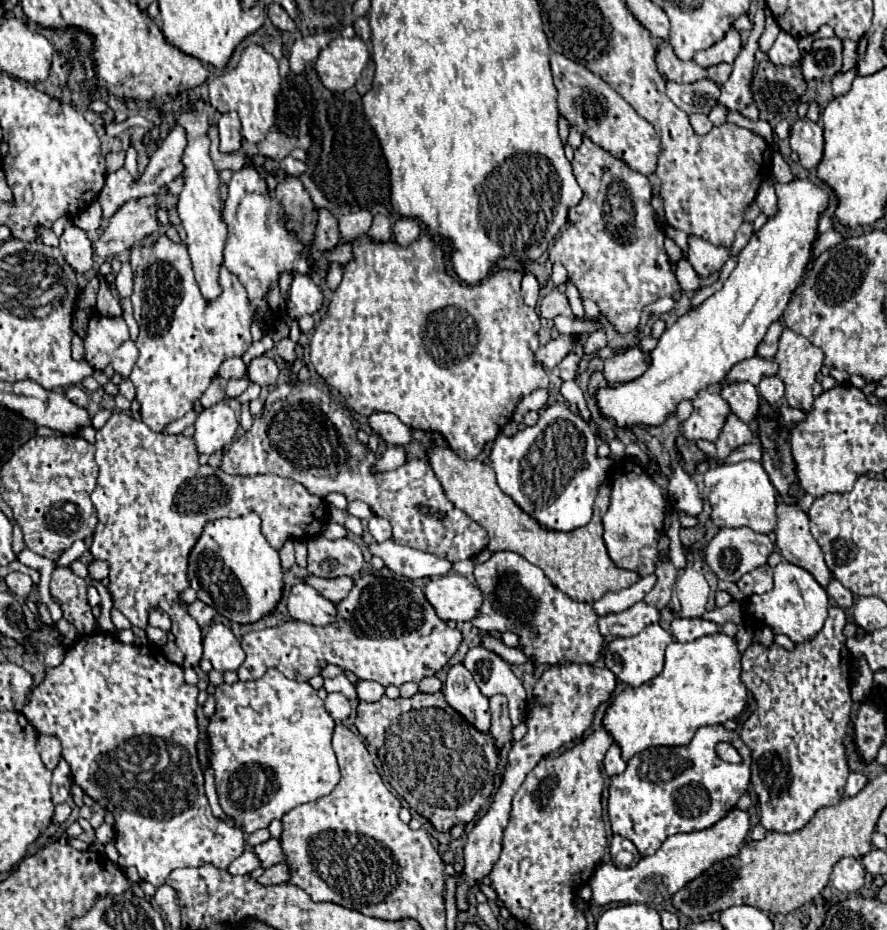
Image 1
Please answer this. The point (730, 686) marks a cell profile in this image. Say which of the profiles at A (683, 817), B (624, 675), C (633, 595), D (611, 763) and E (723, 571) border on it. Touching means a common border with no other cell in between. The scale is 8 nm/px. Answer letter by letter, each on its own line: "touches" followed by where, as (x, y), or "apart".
A: touches (676, 745)
B: touches (658, 673)
C: apart
D: touches (620, 752)
E: apart

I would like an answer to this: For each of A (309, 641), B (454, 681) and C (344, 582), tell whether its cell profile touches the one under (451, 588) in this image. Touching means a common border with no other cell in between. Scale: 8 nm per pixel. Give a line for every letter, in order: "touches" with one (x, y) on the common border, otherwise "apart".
A: touches (432, 606)
B: apart
C: apart

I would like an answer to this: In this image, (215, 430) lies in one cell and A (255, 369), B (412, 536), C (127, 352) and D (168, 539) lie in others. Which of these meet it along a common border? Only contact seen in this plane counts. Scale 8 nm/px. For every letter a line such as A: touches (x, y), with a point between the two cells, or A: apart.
A: apart
B: touches (234, 438)
C: apart
D: touches (195, 446)

